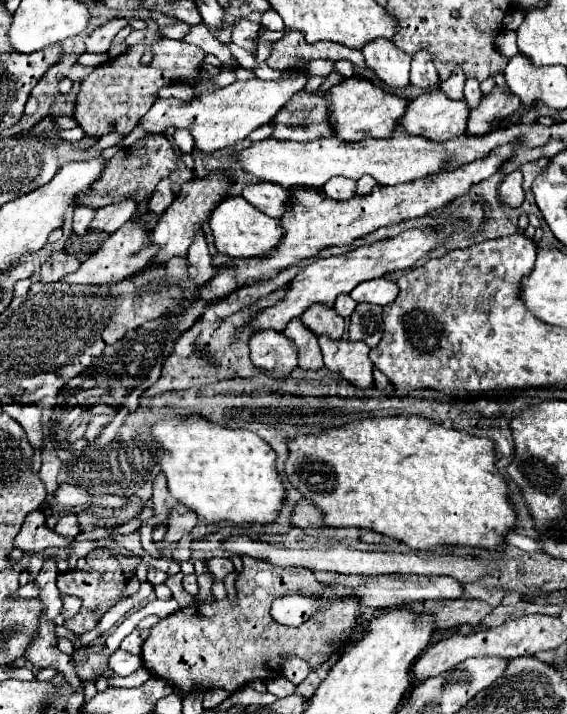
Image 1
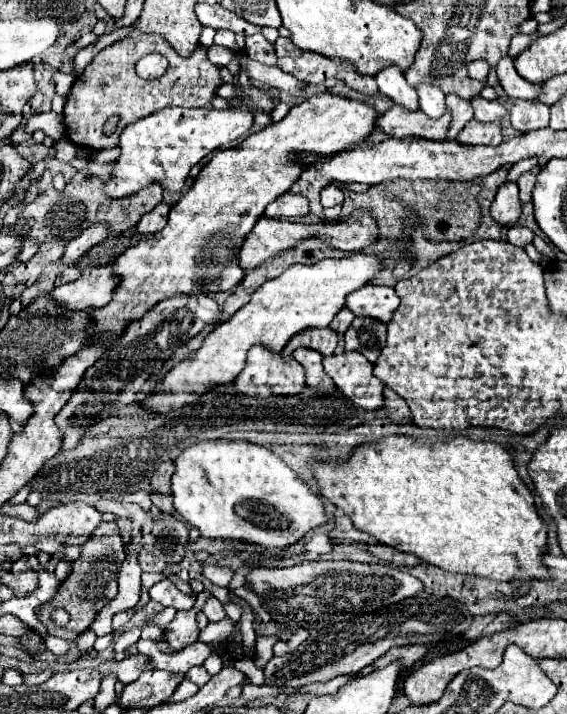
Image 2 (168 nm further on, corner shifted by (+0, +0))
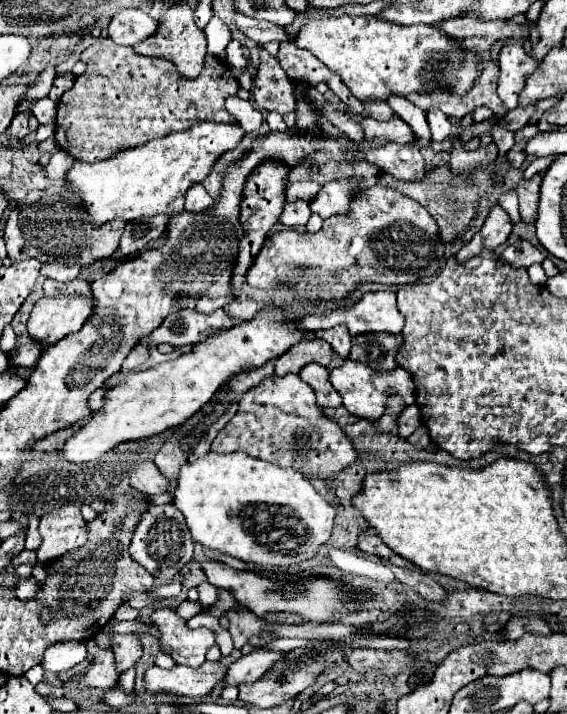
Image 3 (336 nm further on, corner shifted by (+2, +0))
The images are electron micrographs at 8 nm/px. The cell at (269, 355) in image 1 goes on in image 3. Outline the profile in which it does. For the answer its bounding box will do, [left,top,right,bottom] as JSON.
[212,373,358,479]

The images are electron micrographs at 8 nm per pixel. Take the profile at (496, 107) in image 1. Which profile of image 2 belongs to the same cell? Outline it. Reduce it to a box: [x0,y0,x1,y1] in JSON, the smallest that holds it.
[456,119,502,145]

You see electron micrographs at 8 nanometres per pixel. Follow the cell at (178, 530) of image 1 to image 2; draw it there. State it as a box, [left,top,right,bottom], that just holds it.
[152,493,176,517]

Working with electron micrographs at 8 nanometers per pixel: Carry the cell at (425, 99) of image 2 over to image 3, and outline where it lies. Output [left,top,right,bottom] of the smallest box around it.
[428,109,452,141]

